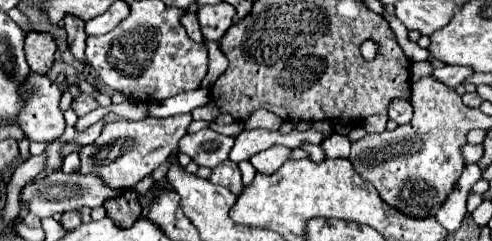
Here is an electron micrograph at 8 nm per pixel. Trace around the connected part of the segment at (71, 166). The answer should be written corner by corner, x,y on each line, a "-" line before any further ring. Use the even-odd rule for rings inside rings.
73,152
64,159
62,171
67,174
76,173
79,167
80,167
79,153

